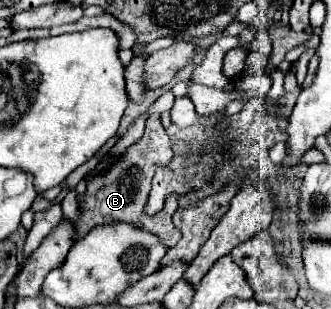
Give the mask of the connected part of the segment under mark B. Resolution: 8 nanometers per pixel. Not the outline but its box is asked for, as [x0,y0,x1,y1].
[72,114,178,248]

